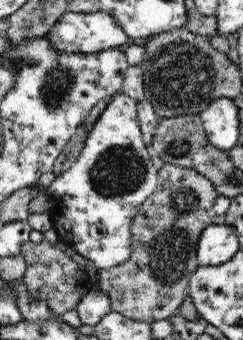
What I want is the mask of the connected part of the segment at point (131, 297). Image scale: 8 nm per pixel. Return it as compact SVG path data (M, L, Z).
M164 164L162 169L159 170L157 178L158 185L156 190L139 206L138 212L132 222L132 254L130 254L128 260L125 260L122 264L98 271L99 286L101 287L101 290L108 294L108 297L110 297L112 311L119 312L132 320L140 320L150 323L171 317L176 311L178 311L180 304L182 304L182 301L188 295L186 288L188 288L190 276L192 276L192 274L194 274L194 270L199 267L197 259L199 239L204 228L213 223L212 219L215 216L215 212L213 211L212 206L214 206L214 201L218 198L216 187L214 187L211 181L192 168L180 168L172 164Z

